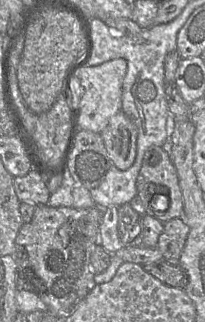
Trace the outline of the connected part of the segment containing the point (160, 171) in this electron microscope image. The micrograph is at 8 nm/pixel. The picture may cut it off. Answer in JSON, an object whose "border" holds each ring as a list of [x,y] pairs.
{"border":[[[151,146],[146,151],[136,181],[137,195],[146,213],[166,222],[182,217],[183,196],[176,168],[162,146]]]}

